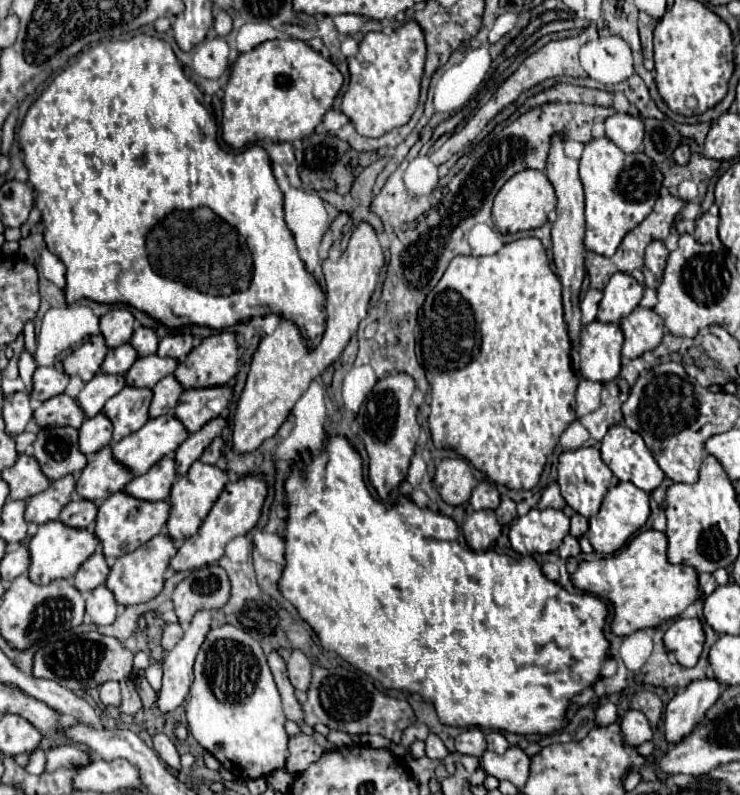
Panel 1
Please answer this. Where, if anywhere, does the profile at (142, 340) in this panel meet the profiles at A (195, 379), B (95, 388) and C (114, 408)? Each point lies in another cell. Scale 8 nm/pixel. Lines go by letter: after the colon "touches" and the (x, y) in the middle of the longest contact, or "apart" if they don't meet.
A: apart
B: apart
C: apart

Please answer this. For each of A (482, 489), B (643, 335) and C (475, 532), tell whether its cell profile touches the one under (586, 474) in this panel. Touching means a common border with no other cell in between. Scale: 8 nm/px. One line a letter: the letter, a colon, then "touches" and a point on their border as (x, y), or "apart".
A: apart
B: apart
C: apart

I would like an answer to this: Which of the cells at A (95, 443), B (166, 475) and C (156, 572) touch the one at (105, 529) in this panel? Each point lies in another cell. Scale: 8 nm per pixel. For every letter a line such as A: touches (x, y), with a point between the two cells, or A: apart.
A: apart
B: touches (141, 498)
C: touches (138, 547)

